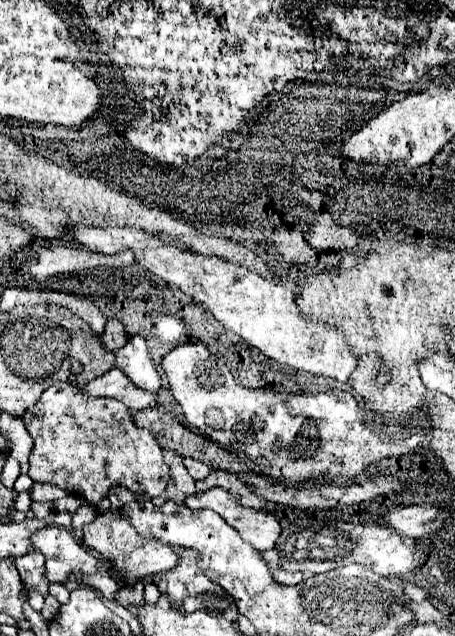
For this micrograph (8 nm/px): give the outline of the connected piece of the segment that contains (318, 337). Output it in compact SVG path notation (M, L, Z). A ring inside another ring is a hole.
M115 224L109 228L75 226L73 232L75 238L87 250L93 252L117 254L123 250L131 250L135 254L135 260L143 268L147 268L149 272L165 280L169 286L183 292L195 304L205 306L217 322L221 322L227 330L241 336L247 344L261 350L267 358L273 358L295 370L335 378L339 382L347 382L349 374L357 366L357 358L349 352L347 342L339 328L301 318L293 292L287 284L271 284L247 268L229 264L215 256L185 252L173 244L165 244L157 236L151 236L131 226L127 228ZM191 260L195 260L195 264L191 264Z

